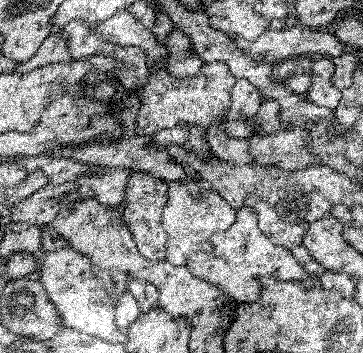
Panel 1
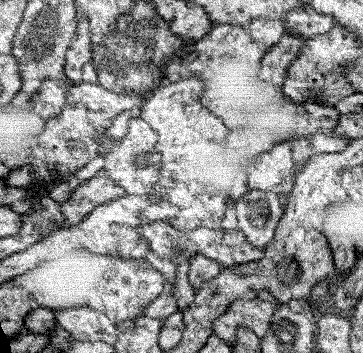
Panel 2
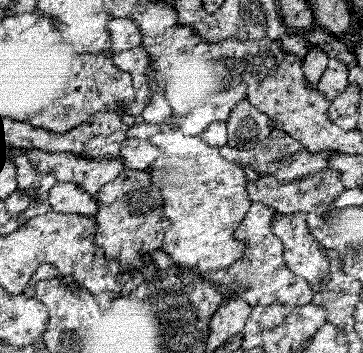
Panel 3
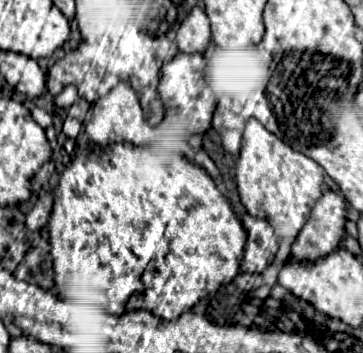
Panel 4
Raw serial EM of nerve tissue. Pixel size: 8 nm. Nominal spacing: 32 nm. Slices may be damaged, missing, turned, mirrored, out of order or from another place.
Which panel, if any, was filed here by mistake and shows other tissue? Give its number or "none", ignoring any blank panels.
4

